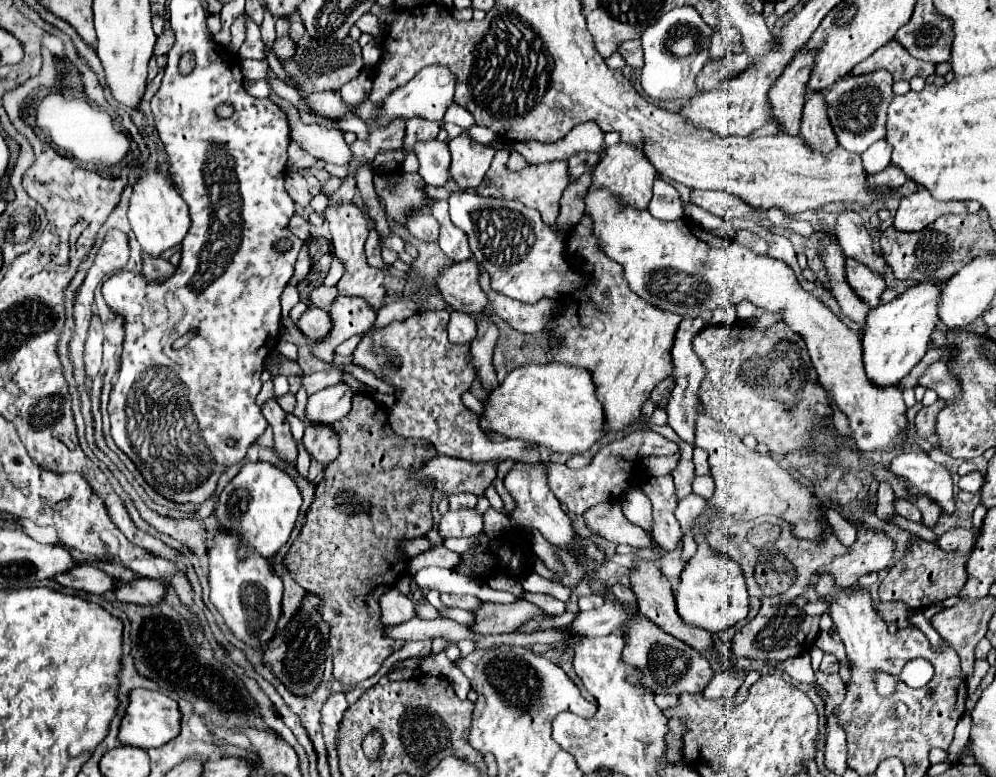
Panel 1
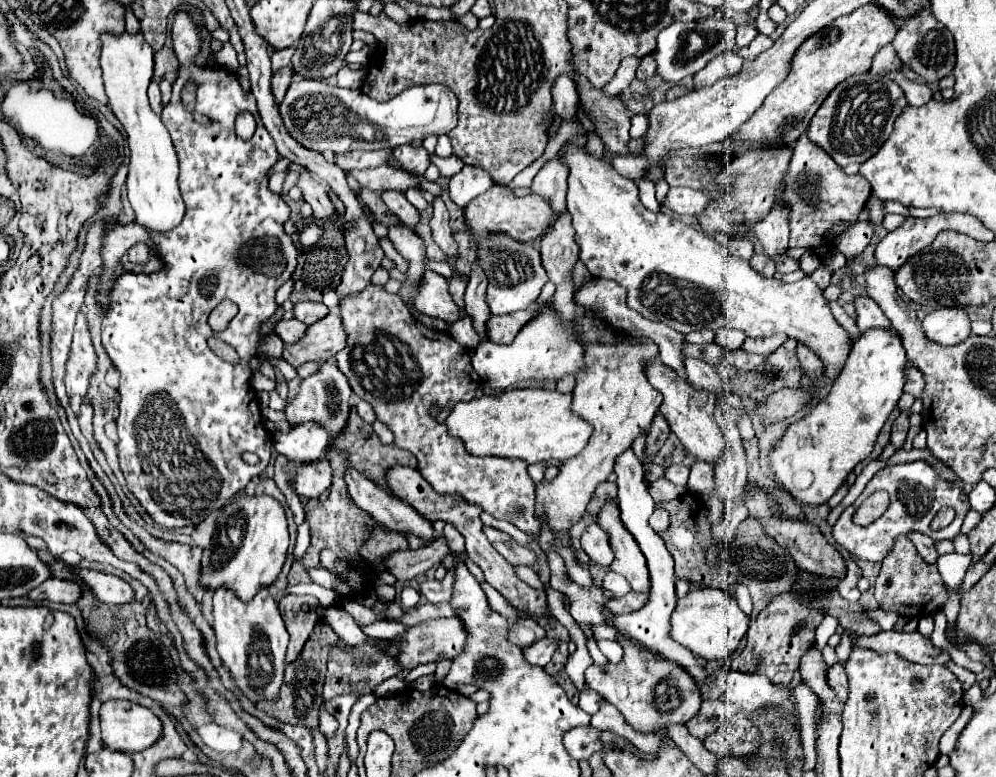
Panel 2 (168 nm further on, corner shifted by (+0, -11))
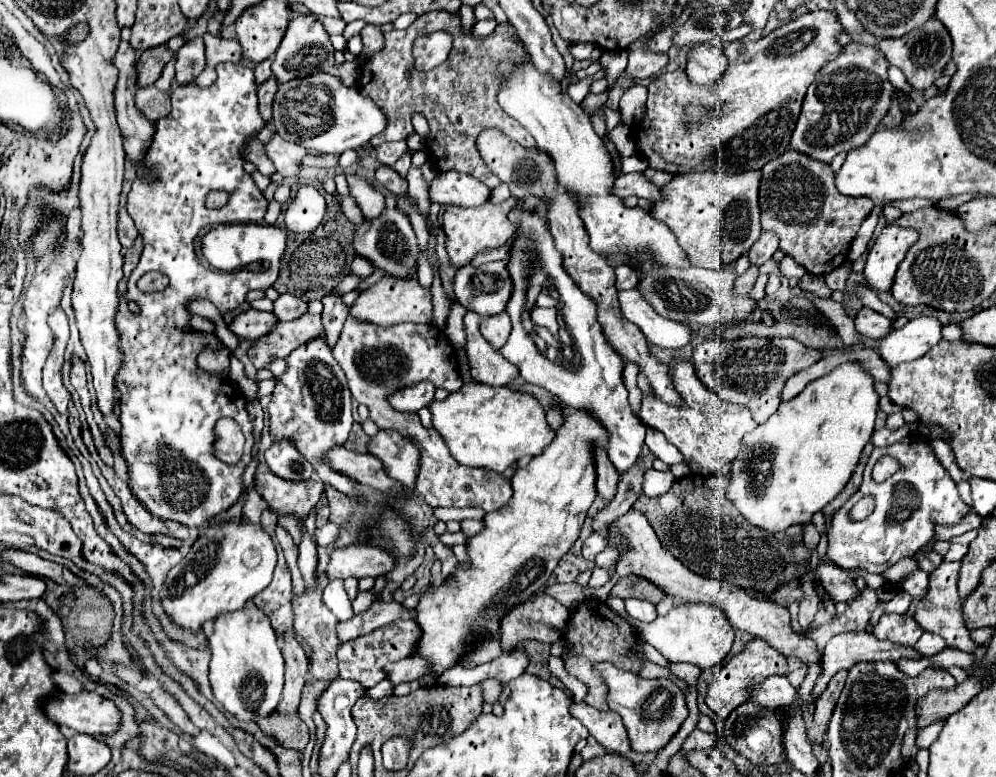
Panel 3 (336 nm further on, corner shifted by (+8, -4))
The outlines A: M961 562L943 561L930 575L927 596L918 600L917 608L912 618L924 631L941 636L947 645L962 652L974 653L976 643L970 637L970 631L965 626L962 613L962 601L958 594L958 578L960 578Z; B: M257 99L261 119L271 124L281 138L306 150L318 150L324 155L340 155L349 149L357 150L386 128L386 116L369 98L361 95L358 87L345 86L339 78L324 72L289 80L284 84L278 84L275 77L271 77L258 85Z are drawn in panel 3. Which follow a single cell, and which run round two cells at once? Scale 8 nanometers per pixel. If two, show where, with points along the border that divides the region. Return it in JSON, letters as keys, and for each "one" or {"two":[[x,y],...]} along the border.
{"A":"one","B":{"two":[[280,84],[271,102],[271,123]]}}

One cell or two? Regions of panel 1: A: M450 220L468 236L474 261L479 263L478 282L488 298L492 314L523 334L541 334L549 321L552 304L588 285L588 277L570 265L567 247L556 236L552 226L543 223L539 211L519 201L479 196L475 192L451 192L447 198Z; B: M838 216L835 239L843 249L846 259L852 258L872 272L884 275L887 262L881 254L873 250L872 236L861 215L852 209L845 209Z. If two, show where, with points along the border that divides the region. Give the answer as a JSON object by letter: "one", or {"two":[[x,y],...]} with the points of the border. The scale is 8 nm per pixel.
{"A":{"two":[[479,264],[489,276],[489,284],[500,293],[527,303],[546,296],[555,299]]},"B":"one"}

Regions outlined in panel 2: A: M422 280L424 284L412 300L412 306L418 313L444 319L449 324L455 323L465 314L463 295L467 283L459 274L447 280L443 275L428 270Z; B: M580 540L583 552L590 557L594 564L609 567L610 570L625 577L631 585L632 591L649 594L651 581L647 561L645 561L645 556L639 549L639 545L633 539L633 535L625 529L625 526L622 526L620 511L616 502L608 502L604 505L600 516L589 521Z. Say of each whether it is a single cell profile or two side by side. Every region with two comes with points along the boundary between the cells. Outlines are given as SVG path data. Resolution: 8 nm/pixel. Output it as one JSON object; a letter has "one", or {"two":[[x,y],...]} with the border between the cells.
{"A":{"two":[[448,280],[450,295],[463,314]]},"B":{"two":[[593,520],[605,529],[609,538],[610,547],[614,555],[609,566]]}}

